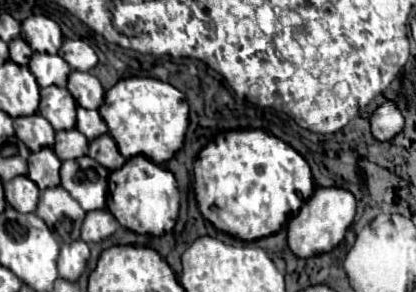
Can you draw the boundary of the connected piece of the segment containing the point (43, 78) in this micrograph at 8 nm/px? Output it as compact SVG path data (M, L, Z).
M34 52L28 64L30 72L36 76L40 88L48 86L66 86L70 66L66 60L62 60L58 54L42 54Z

